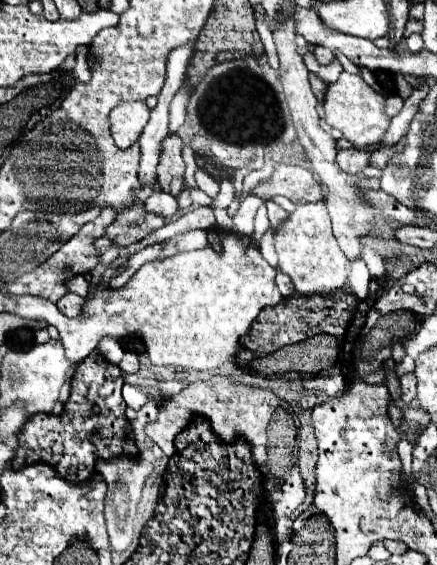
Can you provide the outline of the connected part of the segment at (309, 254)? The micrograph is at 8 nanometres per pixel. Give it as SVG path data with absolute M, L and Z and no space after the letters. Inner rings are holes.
M324 201L298 205L292 215L276 229L274 233L274 251L276 251L276 274L278 271L286 273L296 291L300 295L326 295L338 289L348 287L347 276L351 272L350 265L353 261L346 258L341 251L336 237L332 235L330 215L324 207Z

